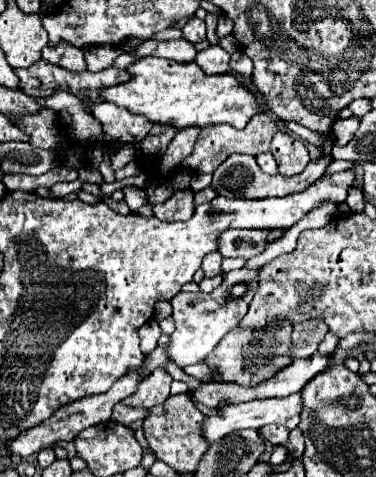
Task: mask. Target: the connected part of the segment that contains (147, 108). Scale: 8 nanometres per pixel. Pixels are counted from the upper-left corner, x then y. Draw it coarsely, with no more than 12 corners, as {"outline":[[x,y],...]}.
{"outline":[[143,57],[101,97],[157,125],[245,127],[233,73]]}

